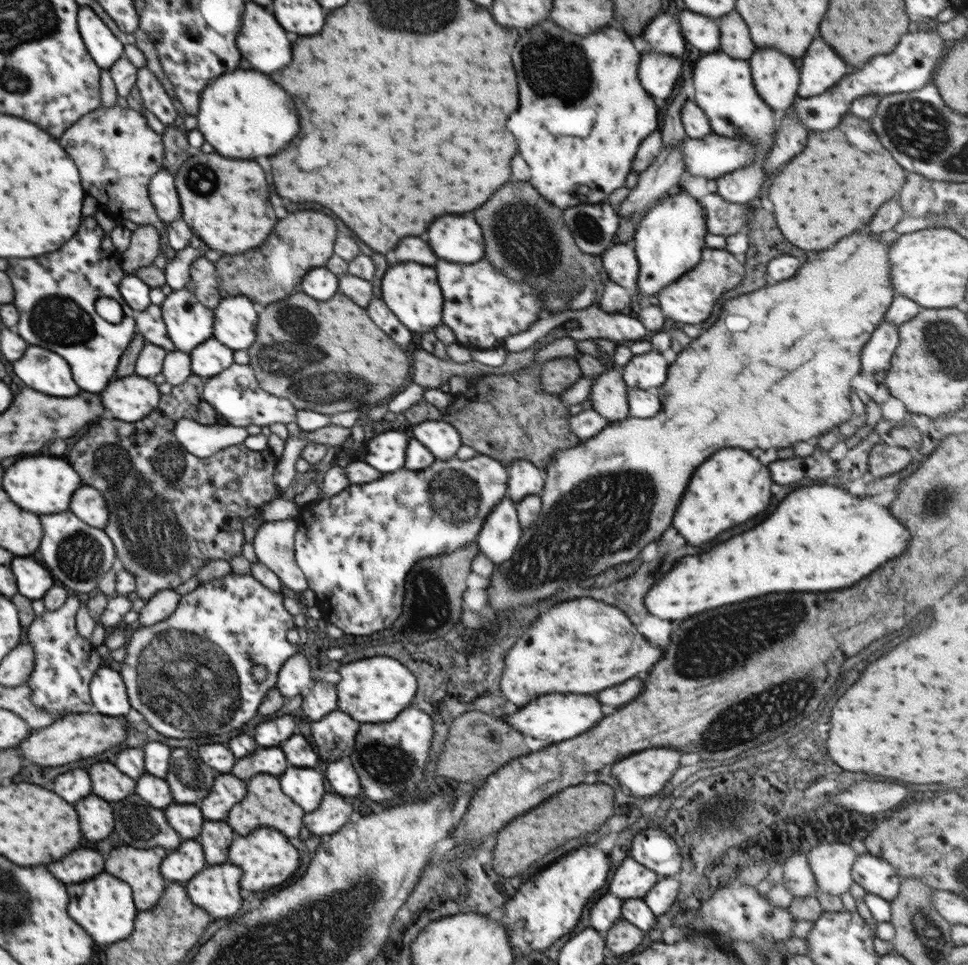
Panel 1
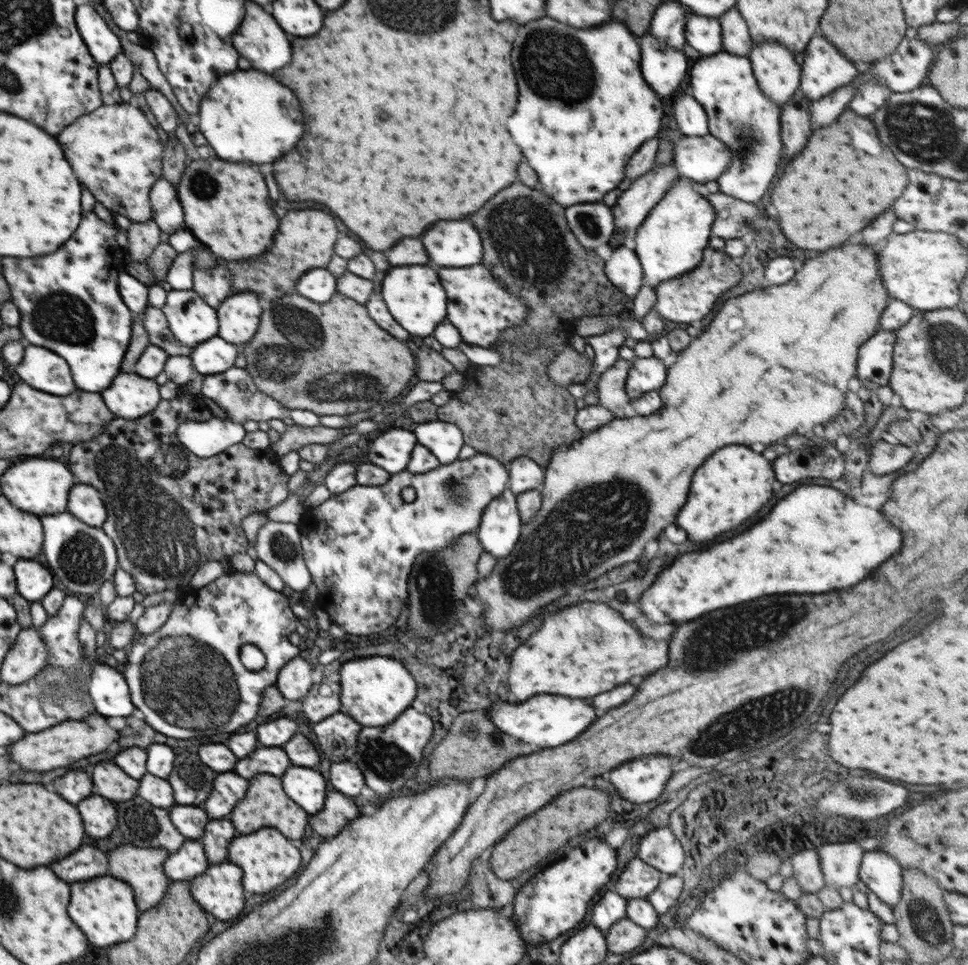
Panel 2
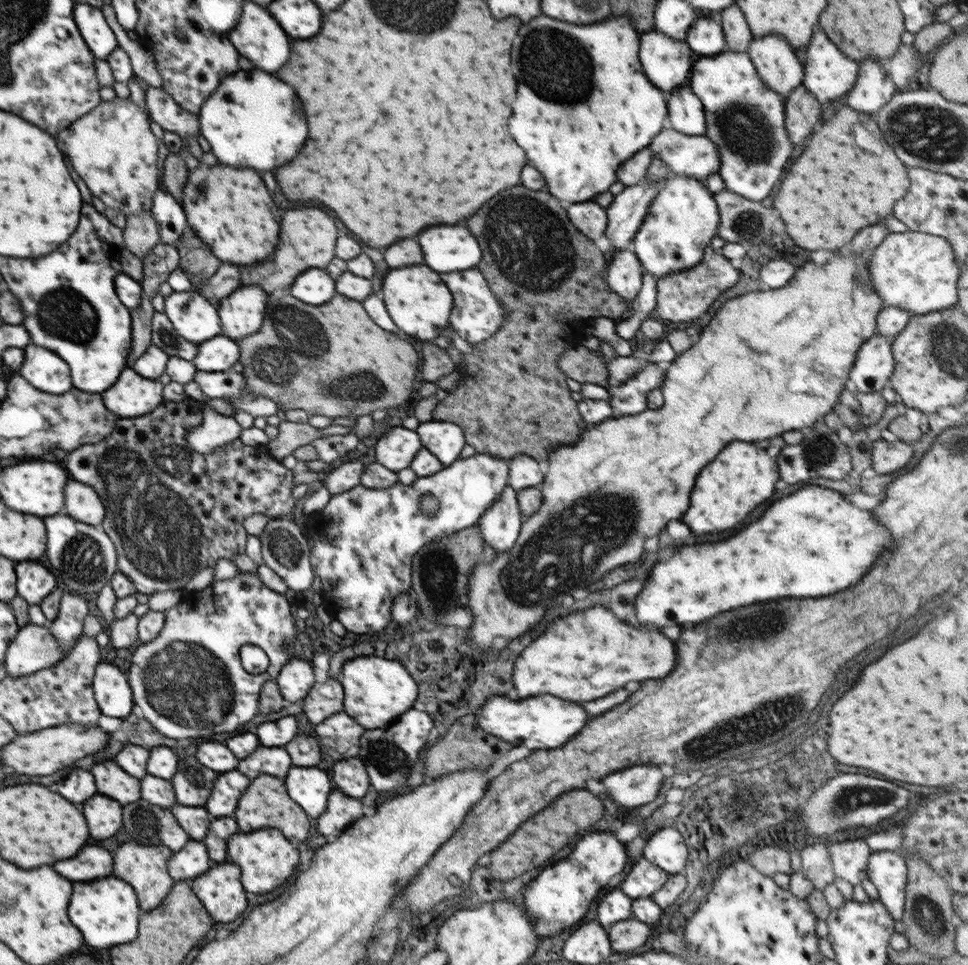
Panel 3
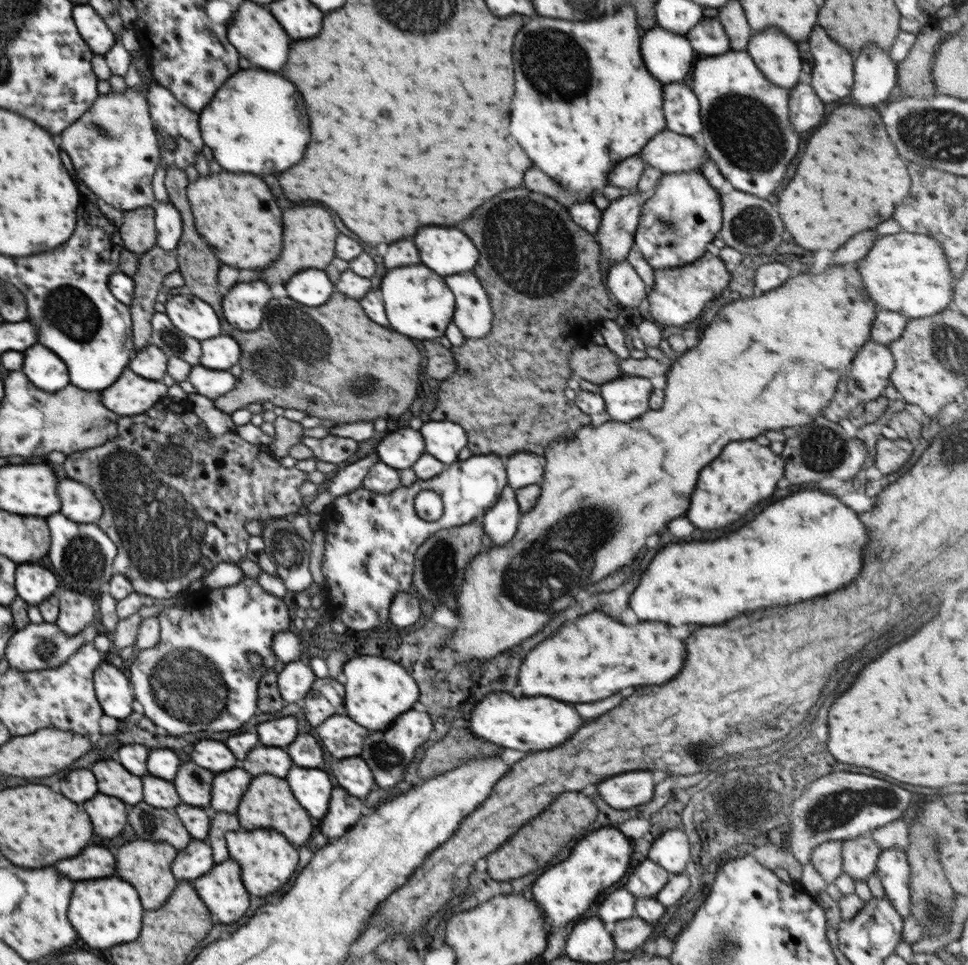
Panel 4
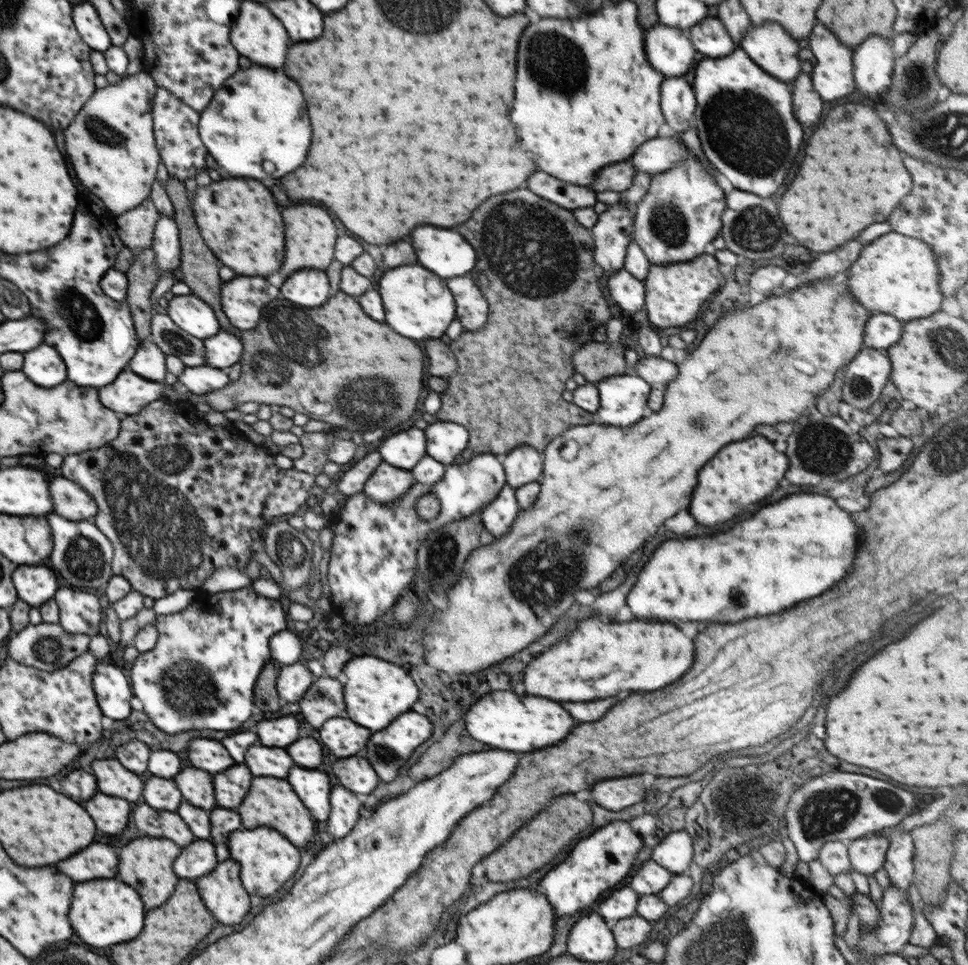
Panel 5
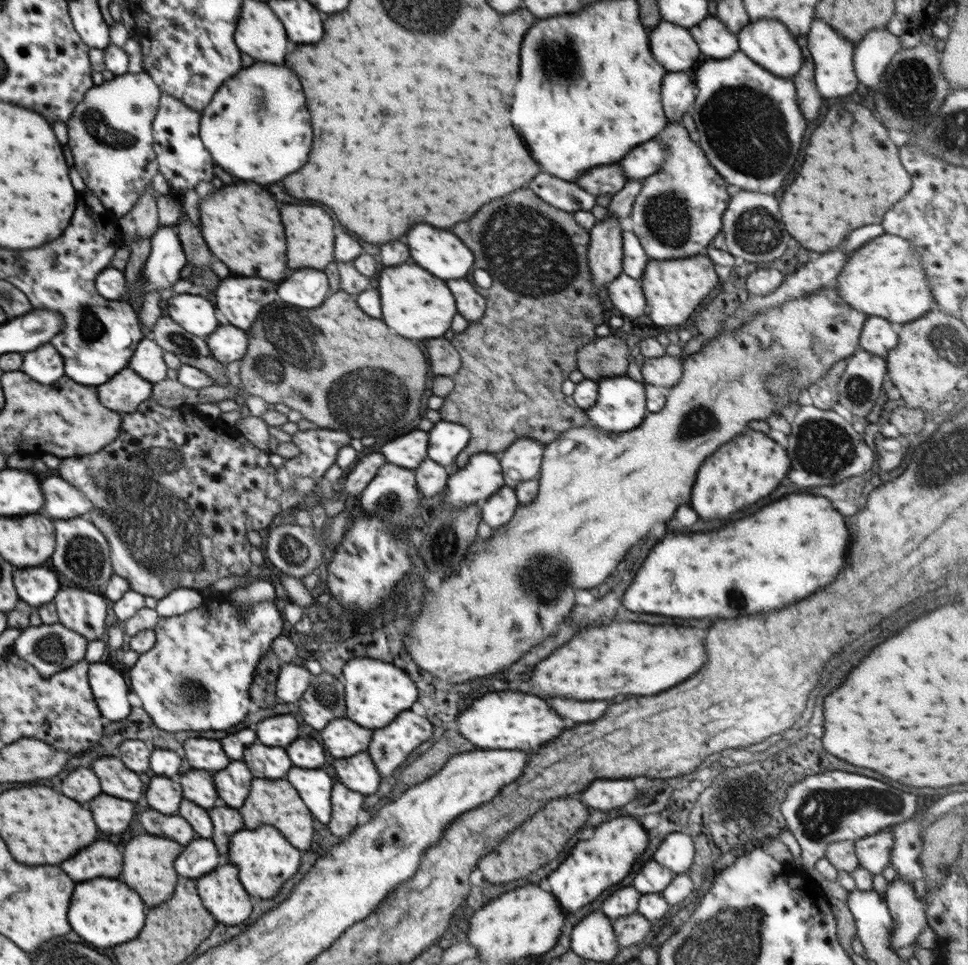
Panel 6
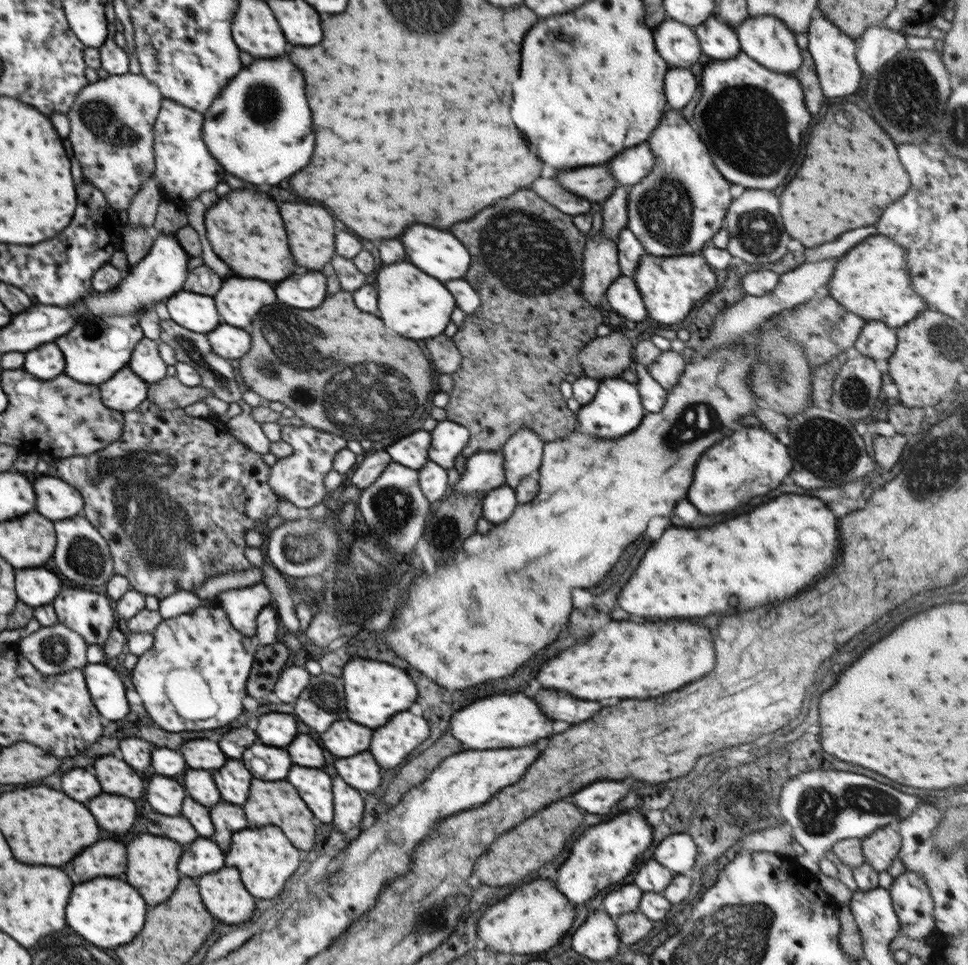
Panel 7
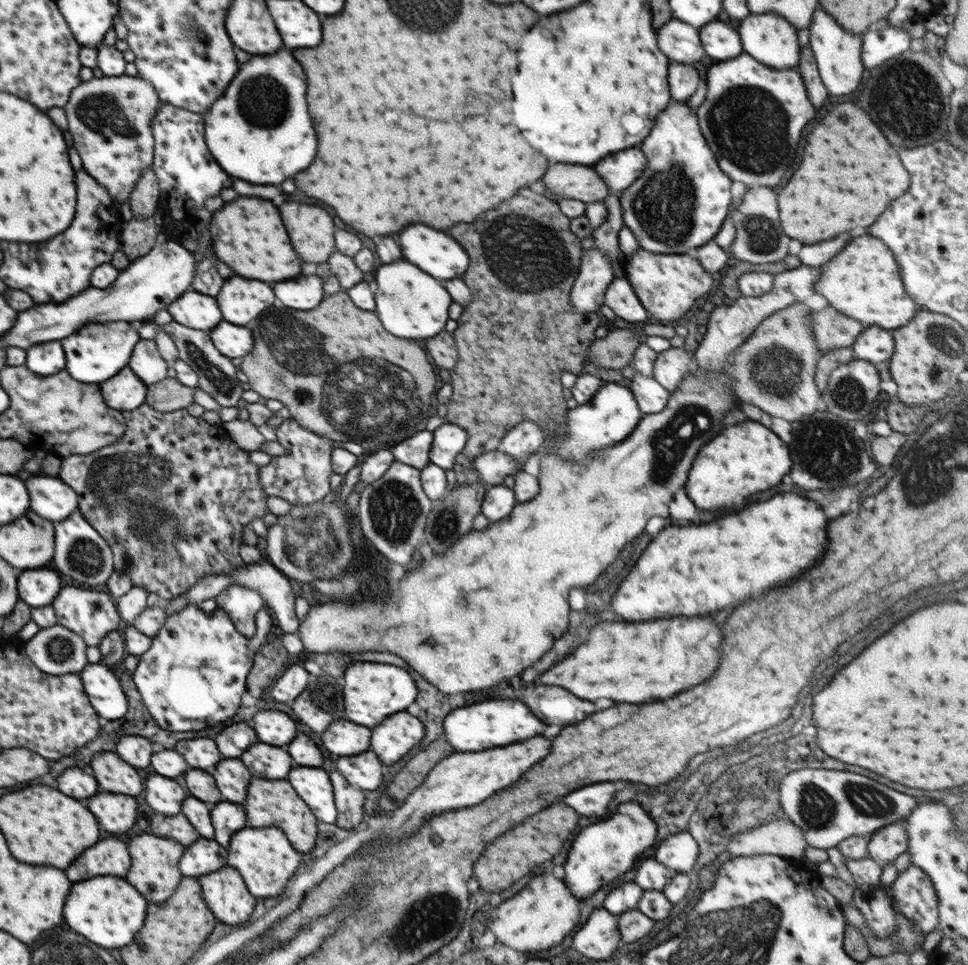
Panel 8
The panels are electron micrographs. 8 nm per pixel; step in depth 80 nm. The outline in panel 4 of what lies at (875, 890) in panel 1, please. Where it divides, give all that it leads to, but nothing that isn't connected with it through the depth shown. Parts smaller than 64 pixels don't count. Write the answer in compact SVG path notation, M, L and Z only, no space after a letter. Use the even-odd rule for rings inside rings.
M891 848L881 851L874 872L881 876L886 896L903 918L911 914L910 871L907 851L903 848Z

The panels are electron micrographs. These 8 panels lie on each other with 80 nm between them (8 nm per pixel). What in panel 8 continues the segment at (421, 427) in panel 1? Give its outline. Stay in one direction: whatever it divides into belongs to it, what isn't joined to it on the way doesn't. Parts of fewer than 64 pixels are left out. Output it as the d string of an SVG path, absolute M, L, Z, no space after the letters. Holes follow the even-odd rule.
M443 423L433 431L430 460L445 471L452 469L467 443L468 433L460 425Z

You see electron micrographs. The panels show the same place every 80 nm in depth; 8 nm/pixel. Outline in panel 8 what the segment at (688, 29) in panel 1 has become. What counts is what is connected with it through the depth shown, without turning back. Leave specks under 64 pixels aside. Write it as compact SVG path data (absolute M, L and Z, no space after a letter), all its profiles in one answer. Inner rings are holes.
M717 19L700 27L700 40L705 54L718 58L718 60L730 60L742 54L743 46L740 44L738 32L724 24L726 19Z

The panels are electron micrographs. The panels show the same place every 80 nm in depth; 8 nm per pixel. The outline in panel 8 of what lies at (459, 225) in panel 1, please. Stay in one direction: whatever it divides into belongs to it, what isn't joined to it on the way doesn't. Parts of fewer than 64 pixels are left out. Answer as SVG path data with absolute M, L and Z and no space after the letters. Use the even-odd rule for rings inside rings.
M414 224L408 226L404 232L398 234L398 244L402 248L402 254L408 262L416 264L420 270L428 272L430 276L438 278L438 280L450 280L461 278L462 274L468 268L468 254L464 252L464 248L450 236L446 236L444 232L436 232L430 226L424 224Z

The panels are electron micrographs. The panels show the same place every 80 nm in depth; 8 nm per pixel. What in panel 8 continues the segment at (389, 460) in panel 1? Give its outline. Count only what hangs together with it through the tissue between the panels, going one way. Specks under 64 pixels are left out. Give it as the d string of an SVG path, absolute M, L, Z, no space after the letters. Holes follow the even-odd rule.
M427 429L418 431L391 449L396 461L422 470L430 460L430 449L433 443L433 432Z

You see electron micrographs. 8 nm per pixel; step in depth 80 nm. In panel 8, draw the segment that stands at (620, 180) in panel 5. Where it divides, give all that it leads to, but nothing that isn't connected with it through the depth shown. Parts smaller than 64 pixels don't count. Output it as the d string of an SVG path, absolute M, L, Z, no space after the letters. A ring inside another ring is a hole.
M554 164L542 184L555 198L574 198L585 203L604 200L611 194L603 178L592 168L576 164Z

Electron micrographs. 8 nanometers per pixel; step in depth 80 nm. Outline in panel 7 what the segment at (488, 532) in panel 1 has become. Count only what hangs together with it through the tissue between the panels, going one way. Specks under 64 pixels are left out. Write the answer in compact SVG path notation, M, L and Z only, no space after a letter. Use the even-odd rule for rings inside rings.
M504 484L484 494L482 517L494 525L504 522L510 518L517 503L515 489Z

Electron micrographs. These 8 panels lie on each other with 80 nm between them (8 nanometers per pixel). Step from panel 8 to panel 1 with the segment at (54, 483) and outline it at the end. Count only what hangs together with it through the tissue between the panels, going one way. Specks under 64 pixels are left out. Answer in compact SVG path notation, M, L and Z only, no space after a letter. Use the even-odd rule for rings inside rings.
M82 486L76 490L70 502L70 511L72 511L82 522L86 522L94 528L104 528L110 512L104 502L104 496L90 486Z

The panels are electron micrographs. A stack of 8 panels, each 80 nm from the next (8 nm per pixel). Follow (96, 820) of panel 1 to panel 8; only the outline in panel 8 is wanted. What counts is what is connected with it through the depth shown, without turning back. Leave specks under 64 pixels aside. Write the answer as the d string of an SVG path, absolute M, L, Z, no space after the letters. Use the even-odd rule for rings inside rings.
M100 792L88 800L88 810L98 818L106 832L128 832L136 824L136 798Z

